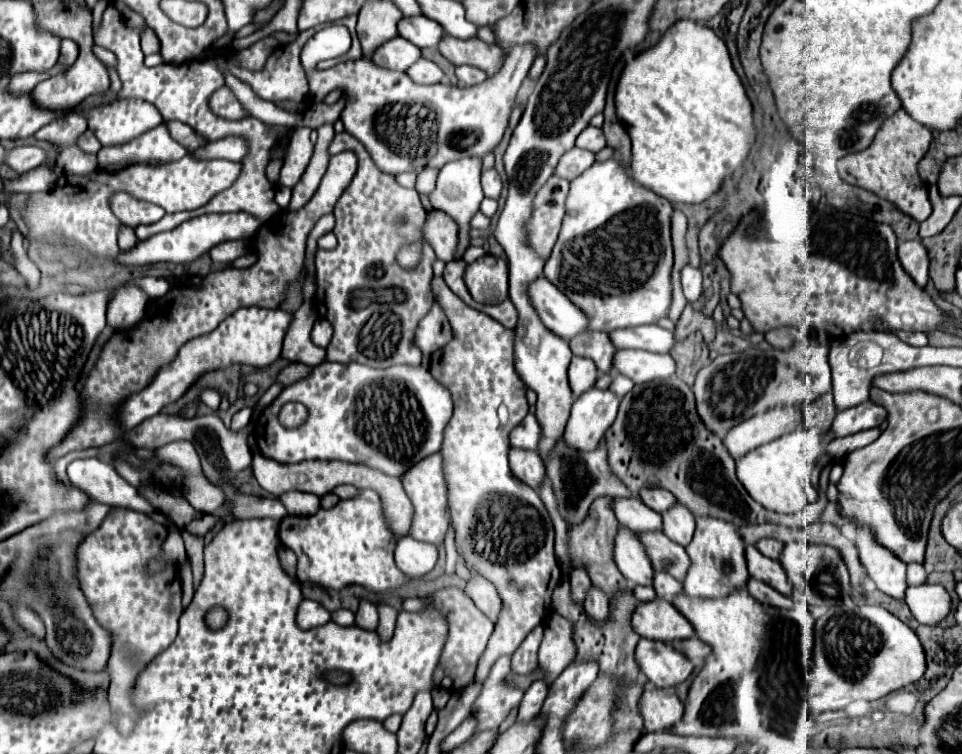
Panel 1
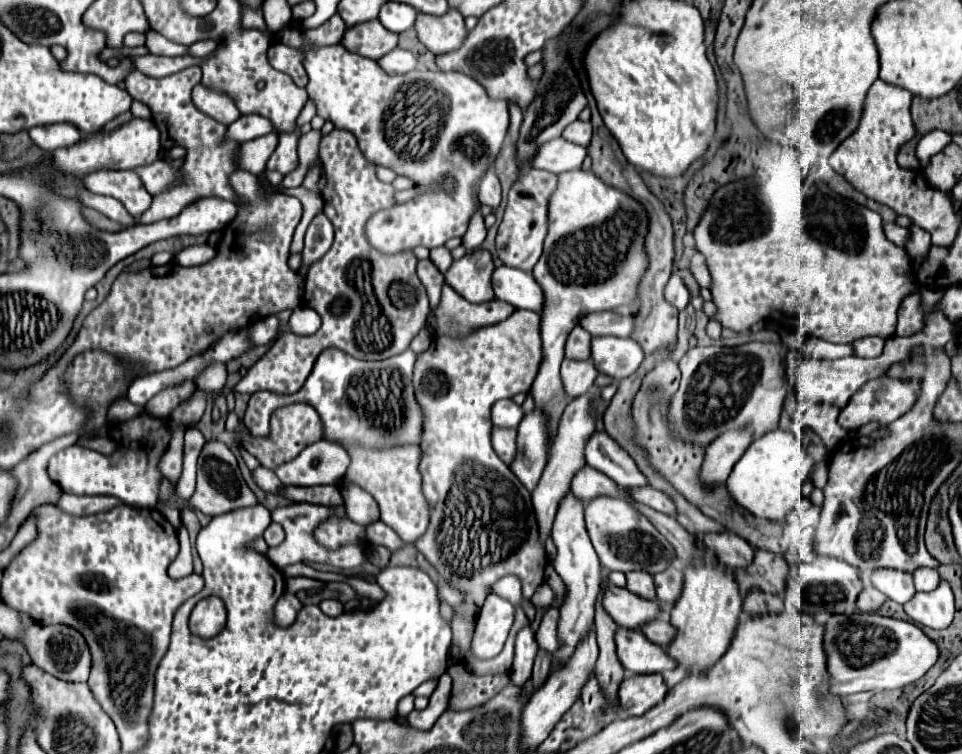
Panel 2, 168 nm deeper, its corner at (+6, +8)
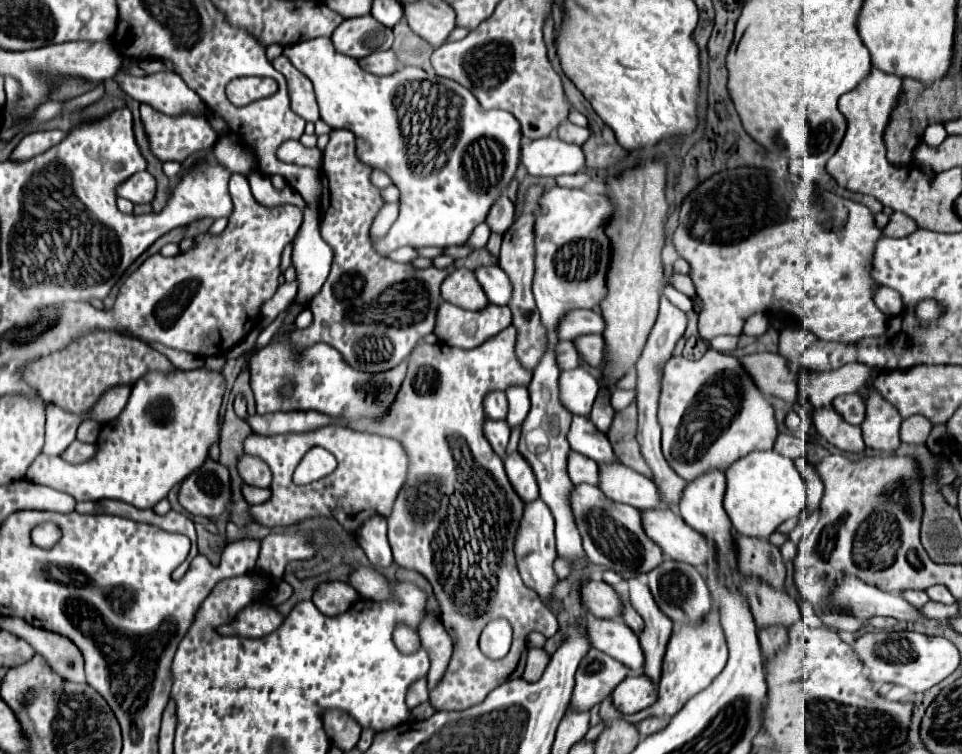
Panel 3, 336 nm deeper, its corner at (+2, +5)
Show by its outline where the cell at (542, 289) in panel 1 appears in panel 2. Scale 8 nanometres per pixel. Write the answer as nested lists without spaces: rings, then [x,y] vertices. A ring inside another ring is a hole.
[[[500,266],[494,270],[492,284],[494,284],[494,294],[498,300],[504,300],[512,304],[514,308],[524,308],[534,312],[542,310],[544,294],[530,272]]]

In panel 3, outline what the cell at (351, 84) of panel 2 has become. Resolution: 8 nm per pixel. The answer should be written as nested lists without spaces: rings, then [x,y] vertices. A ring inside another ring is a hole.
[[[316,37],[288,45],[284,47],[284,55],[300,73],[312,81],[320,107],[320,119],[330,127],[352,131],[356,135],[356,155],[366,165],[386,171],[394,185],[400,189],[400,215],[384,237],[372,239],[374,251],[382,257],[388,257],[392,251],[404,245],[410,245],[414,249],[464,245],[474,227],[486,219],[490,205],[508,187],[516,173],[522,137],[516,117],[498,109],[482,109],[470,89],[444,77],[436,77],[436,105],[422,105],[420,115],[418,105],[412,101],[418,83],[426,79],[426,73],[422,69],[404,67],[402,71],[388,77],[372,75],[364,71],[356,59],[338,53],[328,37]]]

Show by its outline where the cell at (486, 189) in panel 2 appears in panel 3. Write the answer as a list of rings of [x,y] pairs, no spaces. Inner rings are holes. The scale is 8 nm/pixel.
[[[500,195],[494,201],[494,205],[490,207],[490,213],[486,217],[486,223],[490,225],[492,231],[506,233],[510,229],[512,221],[514,221],[514,203],[506,195]]]

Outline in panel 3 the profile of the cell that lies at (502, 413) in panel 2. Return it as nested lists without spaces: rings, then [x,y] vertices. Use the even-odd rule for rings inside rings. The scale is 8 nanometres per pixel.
[[[494,391],[494,393],[486,395],[484,411],[486,411],[488,419],[506,419],[506,415],[508,415],[506,395],[502,391]]]

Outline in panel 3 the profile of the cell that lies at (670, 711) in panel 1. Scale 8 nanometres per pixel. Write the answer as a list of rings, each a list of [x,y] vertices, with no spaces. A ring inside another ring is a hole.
[[[628,675],[614,691],[614,705],[624,713],[638,713],[658,701],[658,687],[646,675]]]

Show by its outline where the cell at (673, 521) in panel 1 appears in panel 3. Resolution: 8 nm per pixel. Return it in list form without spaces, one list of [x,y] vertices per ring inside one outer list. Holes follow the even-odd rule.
[[[618,463],[618,467],[600,467],[600,471],[602,483],[598,487],[602,487],[608,499],[638,507],[640,511],[660,507],[660,495],[652,479],[638,475],[622,463]]]

